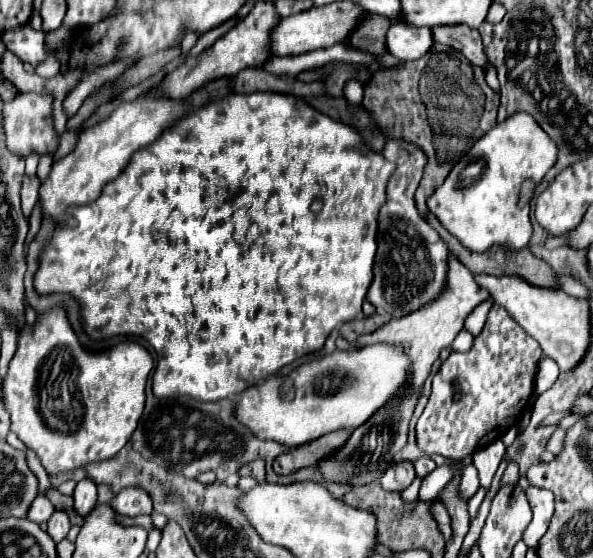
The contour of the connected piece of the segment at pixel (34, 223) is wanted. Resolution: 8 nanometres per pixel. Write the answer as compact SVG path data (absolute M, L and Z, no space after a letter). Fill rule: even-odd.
M38 199L28 220L29 231L26 238L26 245L28 245L28 242L30 242L32 238L34 238L36 232L38 232L38 230L40 229L41 219L42 219L41 201Z

